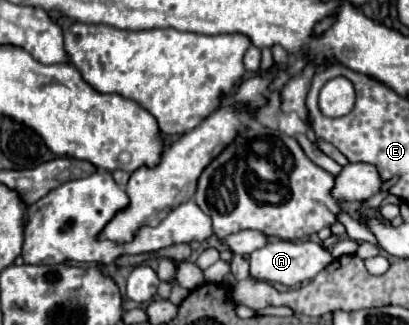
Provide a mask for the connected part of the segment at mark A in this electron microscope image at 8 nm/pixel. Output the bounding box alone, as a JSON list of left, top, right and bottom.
[251,239,333,287]

